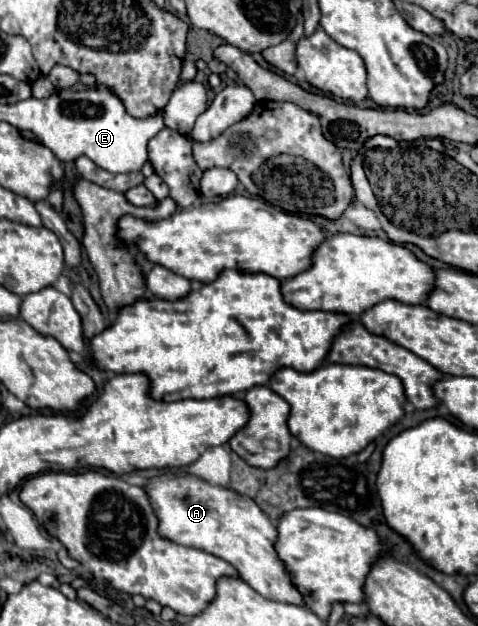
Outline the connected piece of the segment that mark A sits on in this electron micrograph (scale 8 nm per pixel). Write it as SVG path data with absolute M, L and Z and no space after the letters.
M158 475L148 479L144 491L158 517L160 537L228 561L236 567L238 577L266 599L302 605L302 595L292 587L290 577L274 551L278 535L276 525L252 499L232 489L210 485L194 475Z

